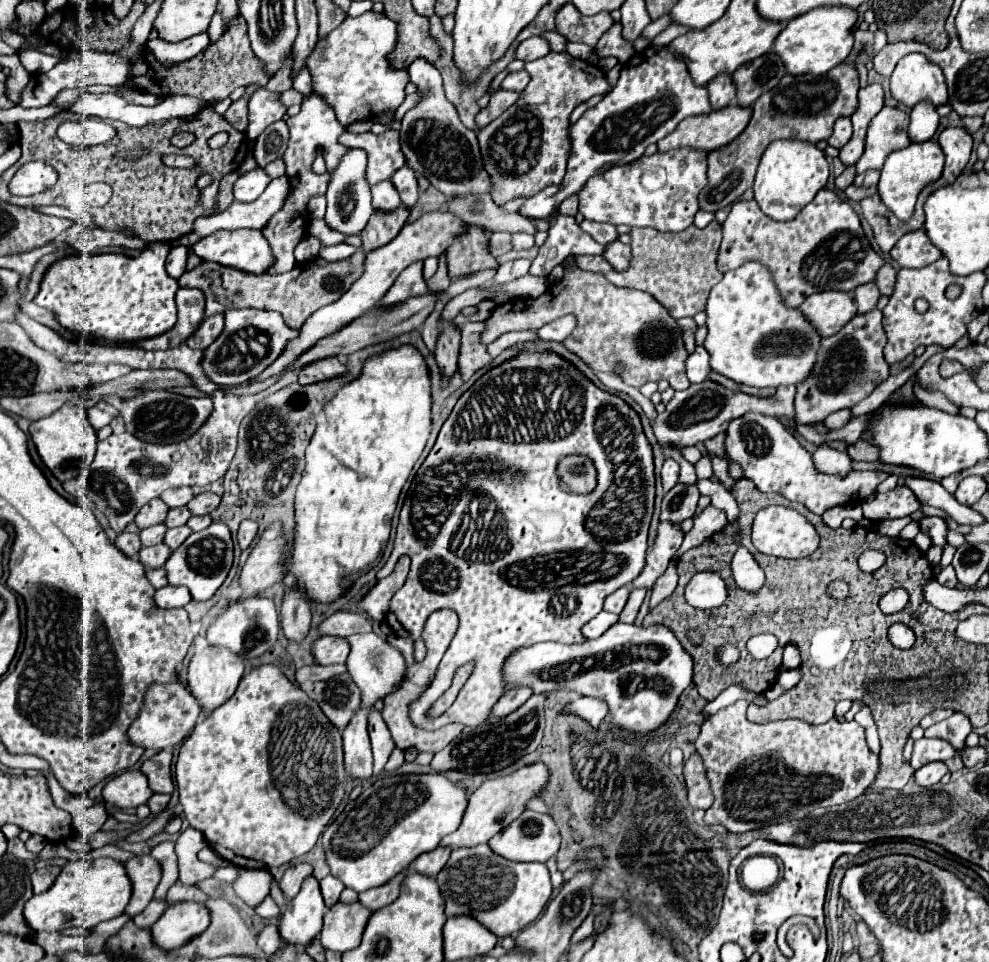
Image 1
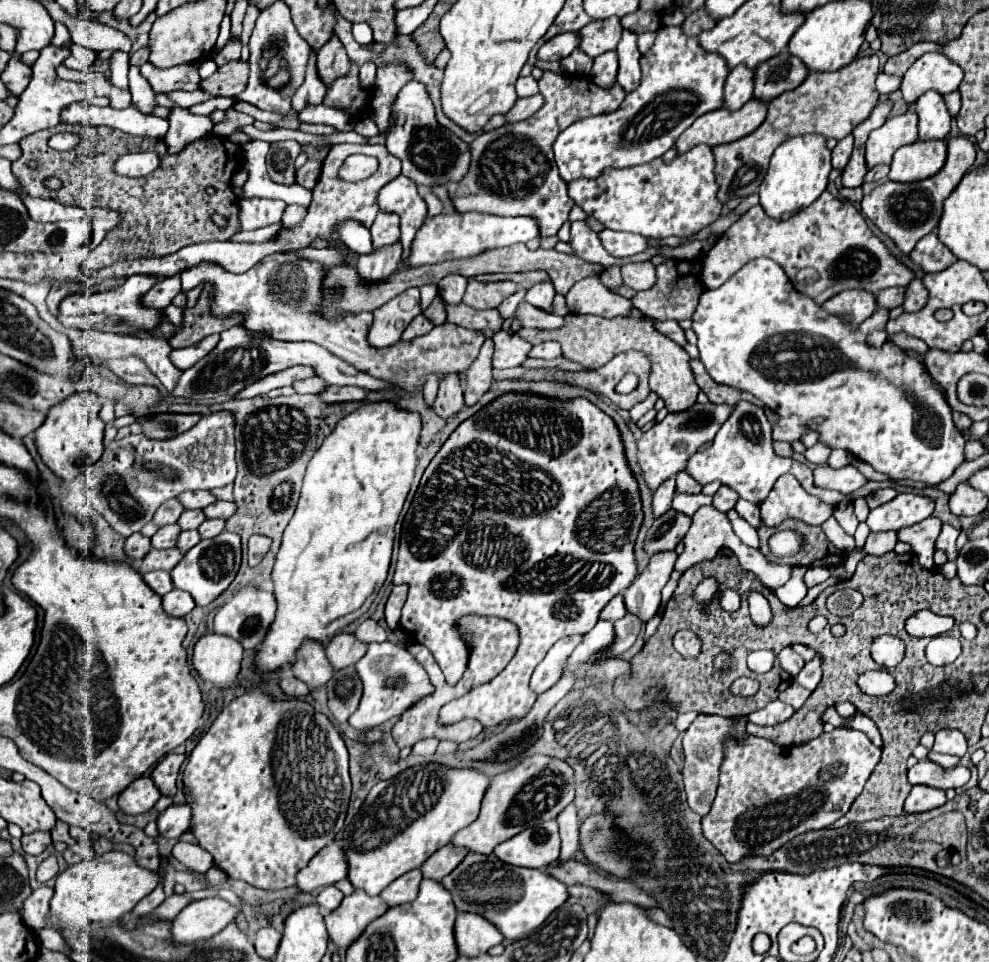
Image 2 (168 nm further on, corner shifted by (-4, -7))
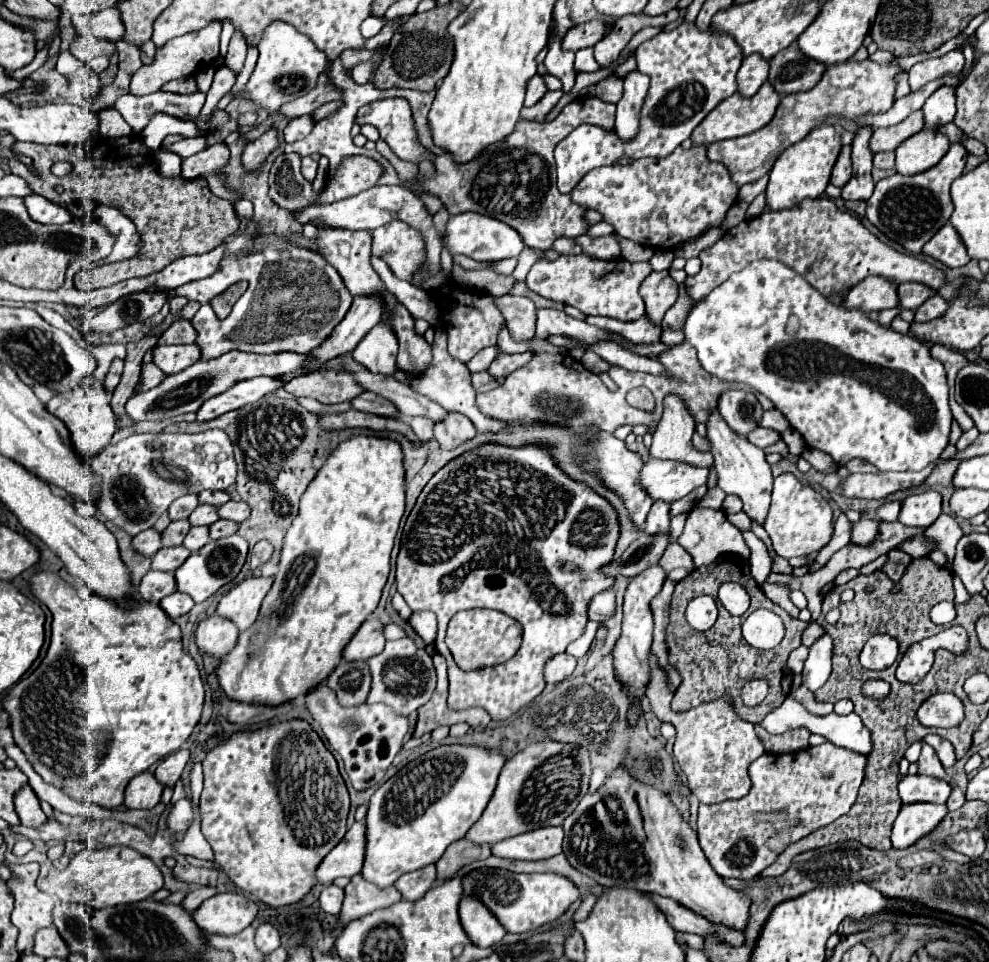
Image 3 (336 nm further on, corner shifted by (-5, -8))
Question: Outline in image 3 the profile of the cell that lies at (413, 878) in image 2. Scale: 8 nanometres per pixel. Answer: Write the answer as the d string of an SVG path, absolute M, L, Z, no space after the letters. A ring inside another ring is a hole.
M430 864L430 866L420 868L420 870L406 872L406 876L396 880L394 886L402 892L402 898L420 900L434 882L436 882L436 866Z

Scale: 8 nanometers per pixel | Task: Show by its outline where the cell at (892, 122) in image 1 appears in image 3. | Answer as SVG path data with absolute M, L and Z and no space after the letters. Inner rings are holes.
M916 110L906 120L902 120L900 124L896 124L892 128L874 130L872 140L870 140L870 148L872 148L872 152L896 150L898 144L902 144L906 138L920 132L922 128L924 128L924 114L922 114L922 110Z

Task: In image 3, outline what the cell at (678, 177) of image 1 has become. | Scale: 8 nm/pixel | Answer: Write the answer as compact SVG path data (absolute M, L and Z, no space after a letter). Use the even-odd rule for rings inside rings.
M692 146L684 150L676 148L670 156L662 160L640 158L628 166L602 166L590 170L580 184L572 190L572 200L584 208L598 210L606 222L610 222L618 236L628 238L636 244L660 250L676 250L680 244L702 236L710 228L720 228L726 212L734 206L734 198L738 198L740 186L732 182L730 172L720 162L710 162L706 156L706 148Z

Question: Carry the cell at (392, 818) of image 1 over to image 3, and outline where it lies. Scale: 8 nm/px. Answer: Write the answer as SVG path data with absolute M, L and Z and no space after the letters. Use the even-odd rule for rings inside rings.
M448 744L434 748L400 768L370 800L362 876L380 888L386 888L402 874L434 864L448 844L464 838L470 826L482 816L504 762L506 756L500 750Z

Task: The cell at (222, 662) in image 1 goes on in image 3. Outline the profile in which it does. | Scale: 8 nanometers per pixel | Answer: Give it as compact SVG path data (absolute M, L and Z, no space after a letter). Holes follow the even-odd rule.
M214 614L204 618L196 630L196 644L202 652L208 652L216 658L222 658L236 646L238 628L230 624L230 620Z

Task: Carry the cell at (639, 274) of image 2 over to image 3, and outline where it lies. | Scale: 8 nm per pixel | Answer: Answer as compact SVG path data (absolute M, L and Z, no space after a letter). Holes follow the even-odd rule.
M652 272L642 282L640 296L646 302L646 318L652 324L662 324L666 310L672 308L678 298L678 284L668 272Z

